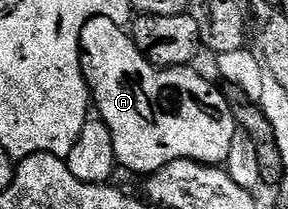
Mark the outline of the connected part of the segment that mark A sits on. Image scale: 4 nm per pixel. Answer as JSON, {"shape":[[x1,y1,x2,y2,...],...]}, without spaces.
{"shape":[[93,18,81,30,81,38,79,39,79,64,83,67,83,78,87,83,88,91,91,92,94,111,97,113,98,119,102,120,103,125,111,132,111,142,113,144,113,150,115,151,115,162,120,169,128,168,131,172,150,174,178,160,191,160,194,164,206,166,219,166,226,161,230,143,233,142,233,138,237,133,235,120,231,117,231,108,227,105,226,98,201,73,194,72,196,70,194,67,154,68,139,53,137,46,131,41,130,35,124,29,117,27,113,22,109,22,109,18]]}

